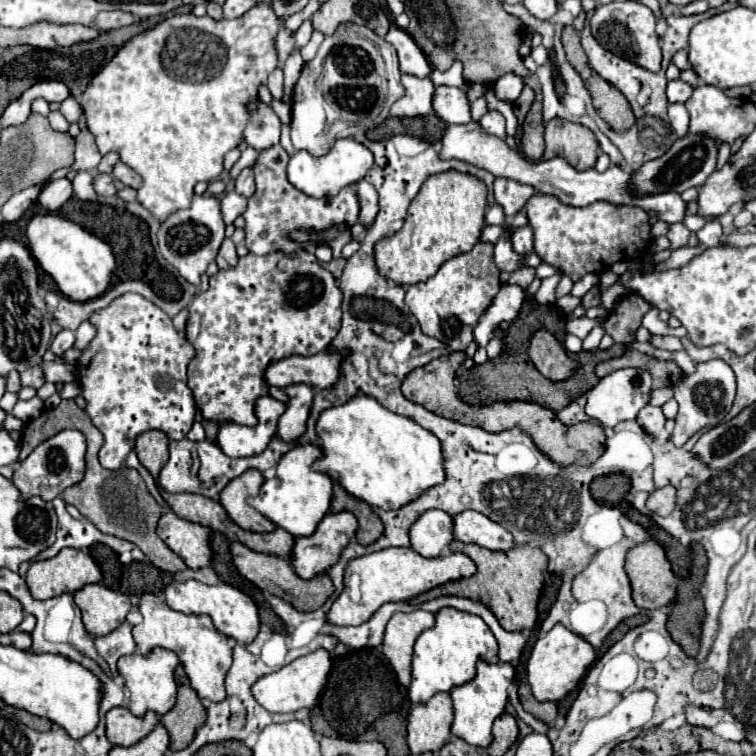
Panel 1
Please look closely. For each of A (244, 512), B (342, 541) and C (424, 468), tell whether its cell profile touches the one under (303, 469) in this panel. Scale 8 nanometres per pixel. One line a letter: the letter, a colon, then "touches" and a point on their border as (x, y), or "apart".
A: touches (258, 510)
B: touches (315, 529)
C: touches (319, 471)

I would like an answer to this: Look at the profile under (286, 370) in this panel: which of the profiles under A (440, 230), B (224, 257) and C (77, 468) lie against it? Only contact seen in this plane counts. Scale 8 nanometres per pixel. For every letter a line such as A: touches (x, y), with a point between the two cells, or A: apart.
A: apart
B: apart
C: apart

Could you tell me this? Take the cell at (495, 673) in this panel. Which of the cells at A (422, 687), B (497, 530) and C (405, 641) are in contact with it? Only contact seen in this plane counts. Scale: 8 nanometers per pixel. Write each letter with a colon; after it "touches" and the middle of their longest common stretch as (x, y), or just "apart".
A: touches (475, 673)
B: apart
C: apart

